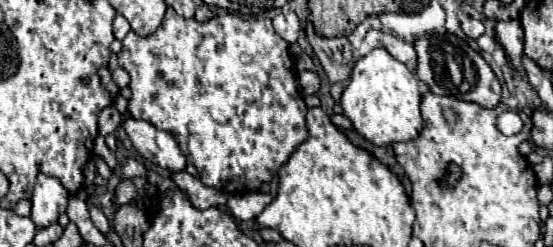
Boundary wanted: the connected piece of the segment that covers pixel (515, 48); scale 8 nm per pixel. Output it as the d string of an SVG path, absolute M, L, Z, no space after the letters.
M519 19L497 21L493 29L495 29L495 35L497 35L497 39L499 39L499 41L501 41L501 45L505 47L505 53L507 53L507 57L513 61L515 69L517 69L517 71L523 71L523 69L519 69L519 57L523 55L523 27L521 27L521 21L519 21Z

